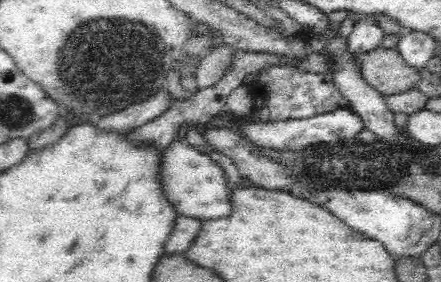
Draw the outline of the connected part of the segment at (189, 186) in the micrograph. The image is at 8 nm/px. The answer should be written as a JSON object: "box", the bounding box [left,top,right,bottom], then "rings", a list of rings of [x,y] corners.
{"box":[163,139,233,219],"rings":[[[180,139],[174,140],[165,148],[163,154],[163,183],[165,183],[165,193],[169,197],[169,201],[175,205],[175,209],[179,211],[180,215],[187,217],[195,217],[198,219],[218,219],[229,218],[233,212],[233,201],[231,201],[231,194],[233,194],[233,184],[229,183],[229,178],[225,174],[225,170],[212,160],[208,154],[197,151],[193,146]]]}

